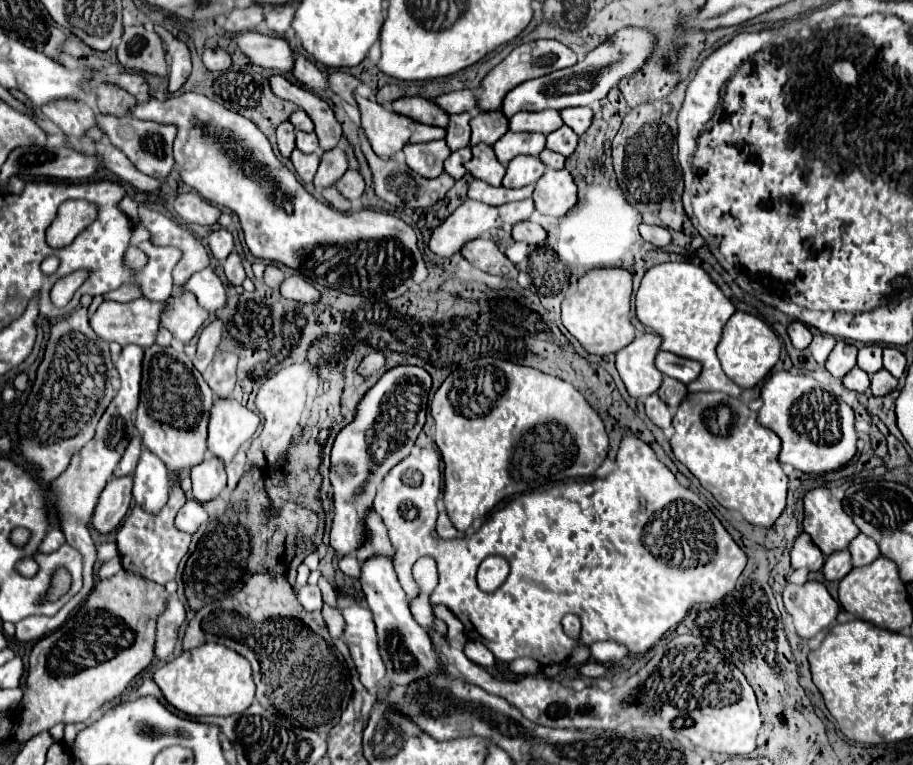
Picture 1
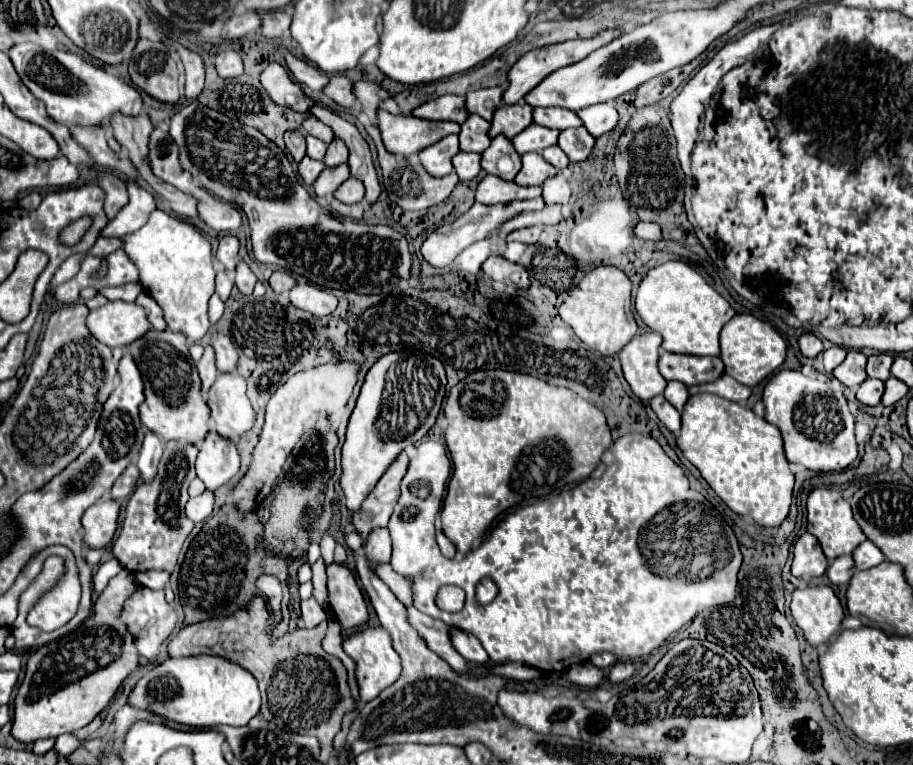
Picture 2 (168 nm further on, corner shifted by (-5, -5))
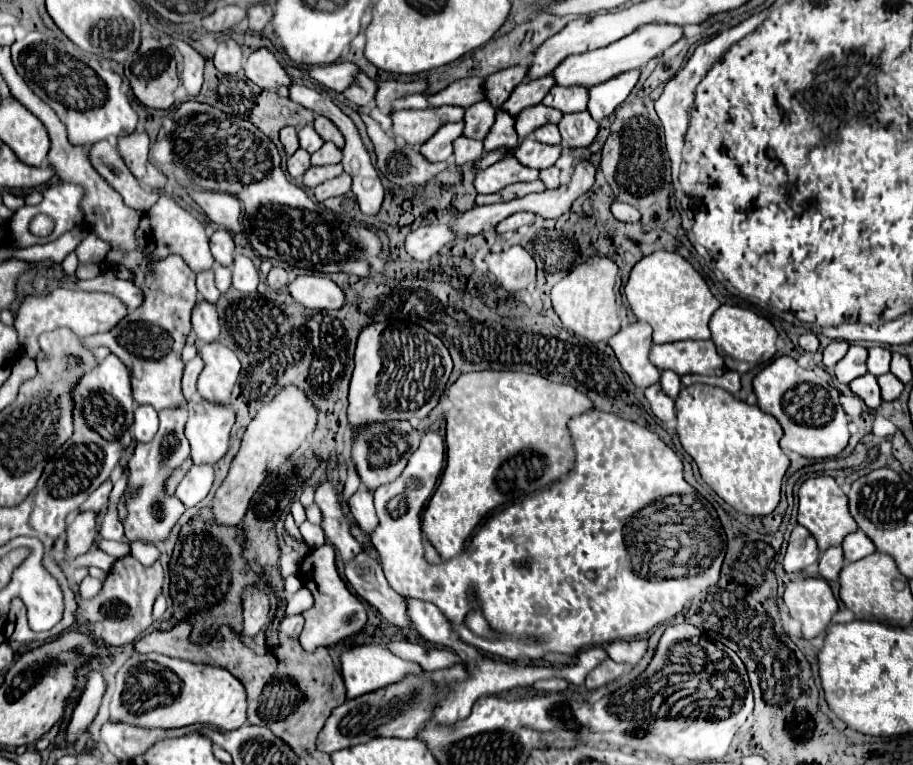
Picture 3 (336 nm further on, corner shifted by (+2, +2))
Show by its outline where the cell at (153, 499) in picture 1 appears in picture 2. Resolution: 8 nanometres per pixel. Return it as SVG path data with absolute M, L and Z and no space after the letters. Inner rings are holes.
M147 431L141 453L139 453L139 461L137 461L137 467L141 471L141 479L151 481L155 477L157 465L163 455L163 443L165 441L159 435L153 435L153 431Z

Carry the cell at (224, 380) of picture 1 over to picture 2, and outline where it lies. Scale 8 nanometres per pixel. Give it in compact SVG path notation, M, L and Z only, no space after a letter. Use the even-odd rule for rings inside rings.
M215 333L213 335L213 349L215 349L215 359L217 359L217 369L219 371L235 371L237 367L237 349L233 341L227 335Z

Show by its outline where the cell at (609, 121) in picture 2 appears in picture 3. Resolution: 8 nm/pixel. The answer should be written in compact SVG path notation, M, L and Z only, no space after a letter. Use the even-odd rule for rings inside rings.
M638 70L626 72L622 76L616 76L614 80L608 80L606 84L598 84L588 90L588 112L590 116L600 122L602 118L610 116L632 92L632 88L638 82Z

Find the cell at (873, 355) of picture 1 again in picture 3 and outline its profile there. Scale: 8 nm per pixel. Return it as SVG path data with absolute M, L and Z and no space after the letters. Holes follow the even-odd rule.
M870 346L866 366L868 366L868 372L874 376L886 374L890 370L890 350L882 346Z

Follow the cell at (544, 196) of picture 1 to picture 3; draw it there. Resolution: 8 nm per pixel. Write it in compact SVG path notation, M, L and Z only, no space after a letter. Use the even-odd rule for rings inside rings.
M556 166L540 170L540 180L546 184L546 188L558 188L560 186L560 170Z

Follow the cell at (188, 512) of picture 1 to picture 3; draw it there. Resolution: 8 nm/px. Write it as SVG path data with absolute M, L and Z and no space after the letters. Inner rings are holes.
M192 466L192 470L184 476L180 486L176 488L176 496L186 508L192 508L208 496L212 482L214 482L214 470L212 468Z

